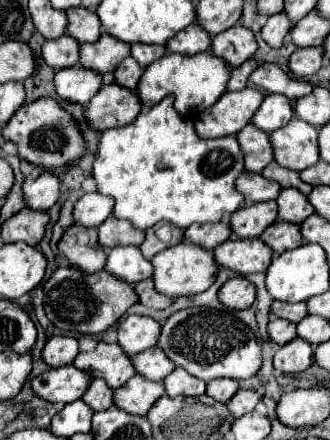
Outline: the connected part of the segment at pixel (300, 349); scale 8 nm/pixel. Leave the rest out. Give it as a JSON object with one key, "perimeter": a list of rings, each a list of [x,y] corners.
{"perimeter":[[[300,337],[282,345],[274,355],[274,369],[280,375],[298,375],[306,367],[310,367],[314,359],[314,347]]]}

